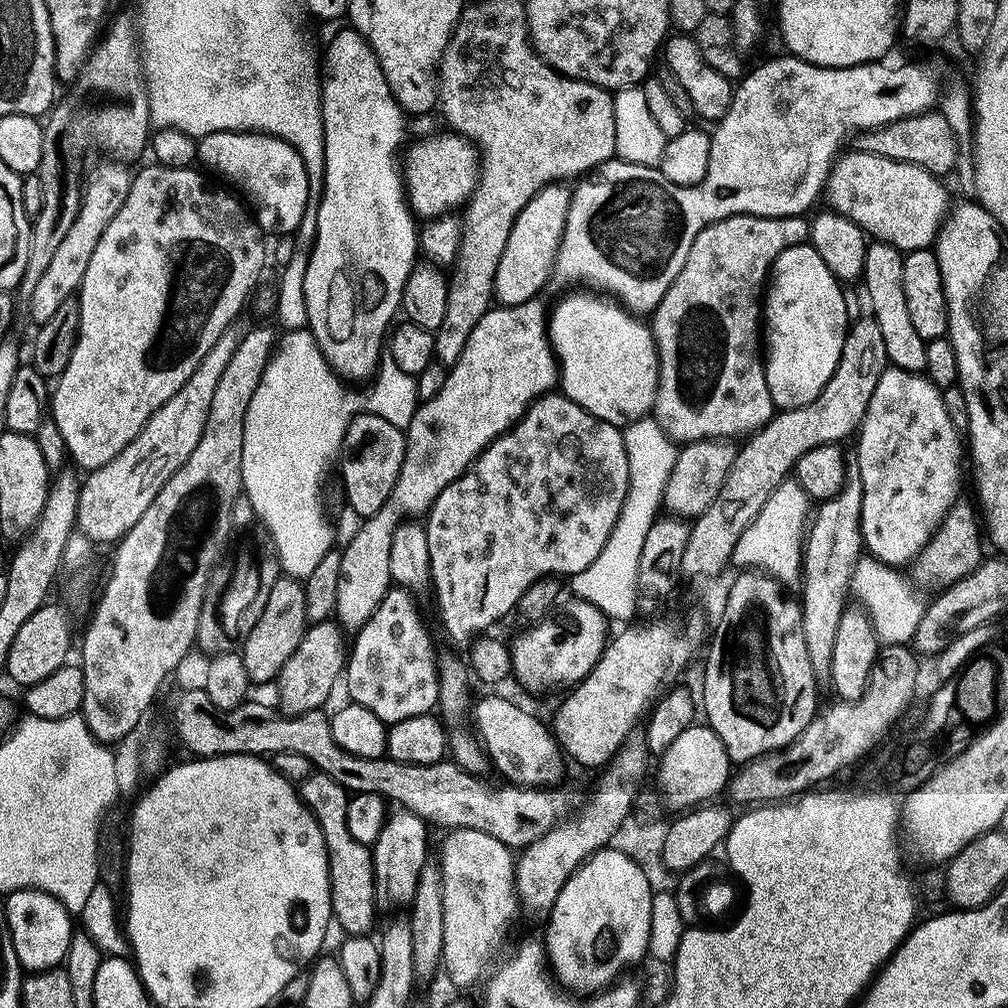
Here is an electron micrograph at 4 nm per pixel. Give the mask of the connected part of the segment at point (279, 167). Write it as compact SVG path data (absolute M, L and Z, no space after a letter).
M215 132L199 137L196 158L201 165L205 164L203 167L209 173L217 172L218 175L225 176L233 189L241 188L248 195L247 203L254 209L254 219L261 233L269 237L284 236L287 232L295 233L305 223L304 211L308 208L310 181L300 151L289 140L284 140L281 136L268 136L264 132Z

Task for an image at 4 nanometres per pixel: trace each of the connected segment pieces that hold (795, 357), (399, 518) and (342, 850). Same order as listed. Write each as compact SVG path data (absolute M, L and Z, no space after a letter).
M805 242L782 250L782 254L778 254L778 258L772 263L766 295L762 300L762 340L766 345L766 355L763 357L766 386L777 409L797 408L814 402L822 386L830 382L838 366L842 342L850 323L848 304L844 301L844 292L840 288L843 288L841 281L836 279L830 266L822 262L822 254L818 254L811 243Z
M539 299L527 300L525 304L518 306L510 306L509 308L503 306L493 306L489 308L488 313L482 318L482 322L478 322L478 326L474 326L470 338L466 341L466 350L462 350L462 358L458 358L458 362L447 373L445 384L434 398L421 403L417 407L414 418L410 422L410 426L404 432L404 457L402 458L402 466L398 470L398 478L394 482L394 490L390 494L390 498L382 506L382 510L378 510L378 514L367 517L363 521L364 524L352 537L348 540L348 545L342 548L340 557L342 558L342 570L338 578L338 598L336 599L336 610L334 613L335 619L338 621L341 629L359 630L367 620L374 614L374 610L382 602L382 598L388 593L390 585L393 583L392 575L390 574L390 542L394 536L394 530L400 523L407 521L409 518L424 518L427 517L428 510L431 508L432 503L438 498L438 494L442 494L442 490L446 490L446 486L450 482L454 482L463 472L467 472L473 462L479 458L484 451L491 446L493 440L507 432L513 424L518 423L524 417L524 412L532 404L532 401L538 396L551 393L558 384L558 365L556 357L552 351L552 345L548 343L547 339L542 338L542 325L546 320L546 312L540 309L541 301Z
M312 771L305 780L299 781L298 791L301 800L307 808L312 809L314 818L324 835L326 850L328 851L328 877L330 878L330 902L332 903L332 919L335 927L340 927L348 936L367 936L373 930L372 923L376 920L376 891L374 890L374 866L372 865L372 849L363 844L350 834L347 825L347 806L350 794L334 778L330 778L325 772Z

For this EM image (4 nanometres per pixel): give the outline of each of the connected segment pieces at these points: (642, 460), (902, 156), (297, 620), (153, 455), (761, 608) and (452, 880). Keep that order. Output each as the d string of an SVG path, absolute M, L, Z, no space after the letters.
M647 416L638 419L623 429L624 441L626 442L626 456L630 467L630 478L628 479L626 501L622 504L622 512L618 516L610 537L606 540L605 546L584 571L569 577L568 584L575 599L590 601L600 612L604 613L611 621L616 620L621 624L631 621L634 614L638 612L639 592L638 584L638 561L642 556L643 543L646 542L647 531L658 519L664 499L665 484L669 480L670 470L673 469L676 461L678 448L675 441L662 430L655 417Z
M939 110L919 112L917 116L904 116L883 128L859 133L855 140L855 147L859 151L922 166L927 172L951 173L956 166L956 135L954 130L950 130L950 122L946 122L943 112Z
M281 575L270 591L262 618L258 619L254 628L242 640L241 660L245 664L245 672L253 685L275 681L279 676L286 658L298 650L298 642L302 642L304 629L309 623L306 614L306 594L303 583L299 579Z
M239 325L227 328L218 338L206 357L198 364L186 385L165 402L147 420L138 438L130 442L122 453L116 455L104 467L93 469L83 479L79 492L77 529L92 544L114 544L129 532L142 518L148 506L157 497L159 490L183 466L201 441L202 430L209 418L211 399L215 387L237 349L242 335Z
M744 570L734 578L725 609L715 621L716 633L708 648L702 673L704 688L702 716L709 728L722 738L726 754L733 765L748 764L754 758L785 748L802 730L806 730L818 711L816 687L818 681L806 654L806 638L802 634L800 605L784 592L781 583L767 572Z
M453 828L447 833L444 845L440 848L440 860L438 867L440 870L440 881L442 882L442 938L444 939L444 954L442 957L443 971L448 971L448 976L460 988L468 988L484 972L484 967L488 964L488 955L499 946L504 940L504 935L508 932L508 927L512 924L512 919L518 913L518 895L516 892L516 860L513 849L507 848L498 838L486 834L482 830L470 830L469 828Z

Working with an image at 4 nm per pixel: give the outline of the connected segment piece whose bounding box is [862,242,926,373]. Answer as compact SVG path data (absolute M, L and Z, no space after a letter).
M869 243L864 259L862 285L868 291L870 314L878 322L878 330L886 346L889 365L907 372L923 373L926 366L926 342L917 333L906 307L906 293L902 291L902 262L904 253L894 246Z

